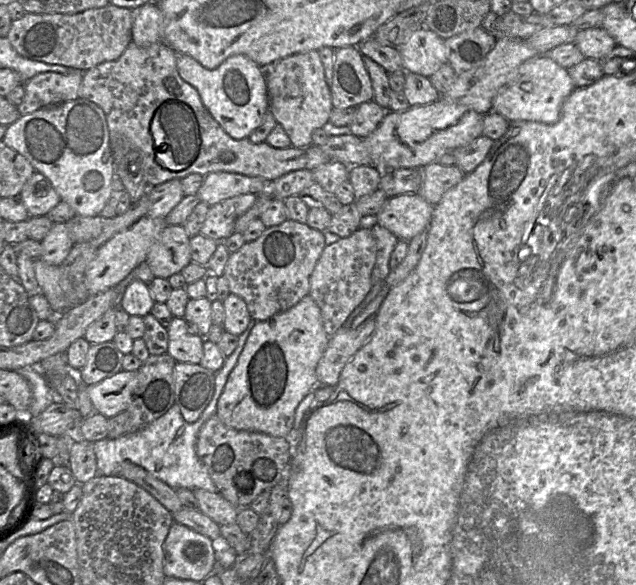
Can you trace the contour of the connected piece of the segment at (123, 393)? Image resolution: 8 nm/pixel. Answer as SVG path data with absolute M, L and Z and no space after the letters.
M120 371L112 377L89 385L87 392L95 410L107 418L126 411L139 381L138 371Z

